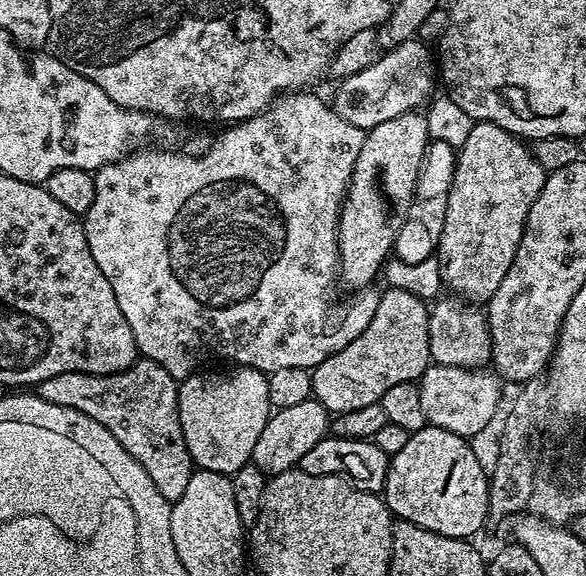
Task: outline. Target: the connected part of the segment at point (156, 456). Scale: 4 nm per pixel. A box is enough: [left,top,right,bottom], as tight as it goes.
[37,358,193,501]

